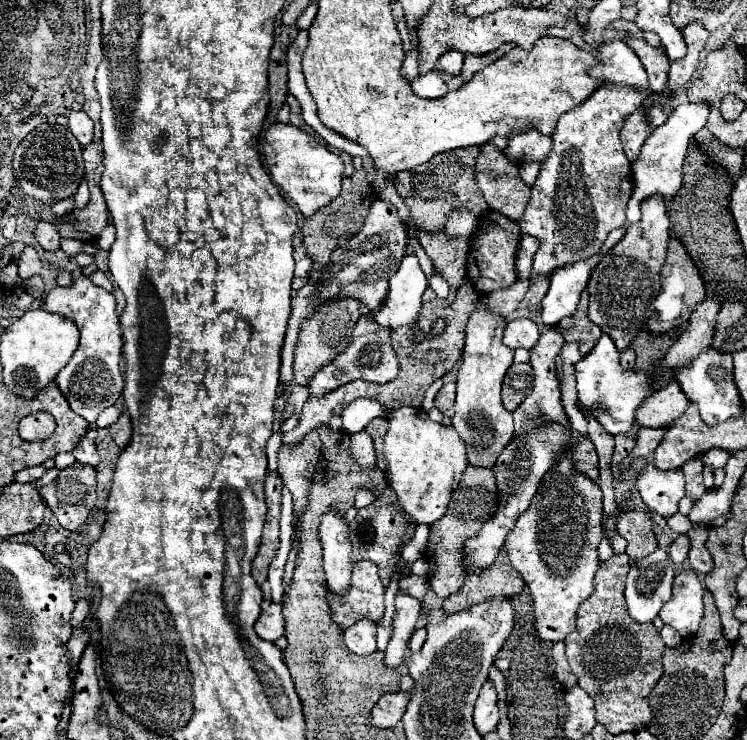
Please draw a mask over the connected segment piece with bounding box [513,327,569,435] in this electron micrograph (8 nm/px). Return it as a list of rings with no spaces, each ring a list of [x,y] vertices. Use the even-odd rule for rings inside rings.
[[[545,327],[545,331],[541,333],[537,345],[531,349],[531,365],[535,369],[535,387],[533,393],[521,403],[521,407],[517,407],[513,411],[513,419],[515,419],[515,433],[521,435],[523,433],[523,421],[525,417],[533,419],[535,423],[547,423],[547,421],[557,421],[557,423],[567,423],[567,415],[563,411],[561,405],[561,393],[559,393],[559,379],[557,379],[557,369],[555,369],[555,357],[559,353],[559,349],[565,345],[565,339],[561,339],[561,333],[555,327]]]

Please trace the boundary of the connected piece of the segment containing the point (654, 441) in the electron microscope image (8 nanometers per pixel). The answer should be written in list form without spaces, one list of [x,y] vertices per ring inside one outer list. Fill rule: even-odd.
[[[643,427],[643,429],[639,431],[639,435],[637,435],[637,445],[635,445],[633,453],[631,453],[627,459],[623,459],[623,465],[621,465],[619,471],[623,473],[629,463],[633,463],[633,461],[637,461],[637,459],[649,457],[649,455],[657,449],[659,441],[663,439],[663,433],[665,433],[665,429],[647,429],[647,427]]]

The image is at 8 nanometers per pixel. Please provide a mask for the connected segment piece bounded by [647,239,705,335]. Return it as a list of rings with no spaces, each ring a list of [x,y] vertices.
[[[669,239],[667,261],[665,261],[665,267],[661,269],[661,293],[655,301],[655,311],[653,311],[651,319],[647,321],[649,331],[659,335],[659,333],[667,333],[667,331],[675,329],[679,323],[689,321],[689,315],[695,311],[697,303],[703,297],[705,297],[705,287],[703,287],[697,267],[693,267],[693,261],[689,259],[685,247],[677,239]]]

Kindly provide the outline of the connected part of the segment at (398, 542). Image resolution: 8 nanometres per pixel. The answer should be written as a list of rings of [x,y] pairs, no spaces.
[[[387,489],[381,499],[373,501],[369,507],[359,509],[355,521],[349,525],[349,529],[351,529],[349,541],[353,545],[351,561],[353,563],[357,563],[361,559],[373,561],[379,567],[379,577],[381,577],[383,585],[387,587],[393,579],[393,573],[397,571],[397,563],[401,559],[401,549],[413,539],[415,527],[417,527],[417,523],[413,523],[413,519],[409,519],[409,515],[405,515],[405,511],[401,511],[401,505],[397,503],[393,489]]]

